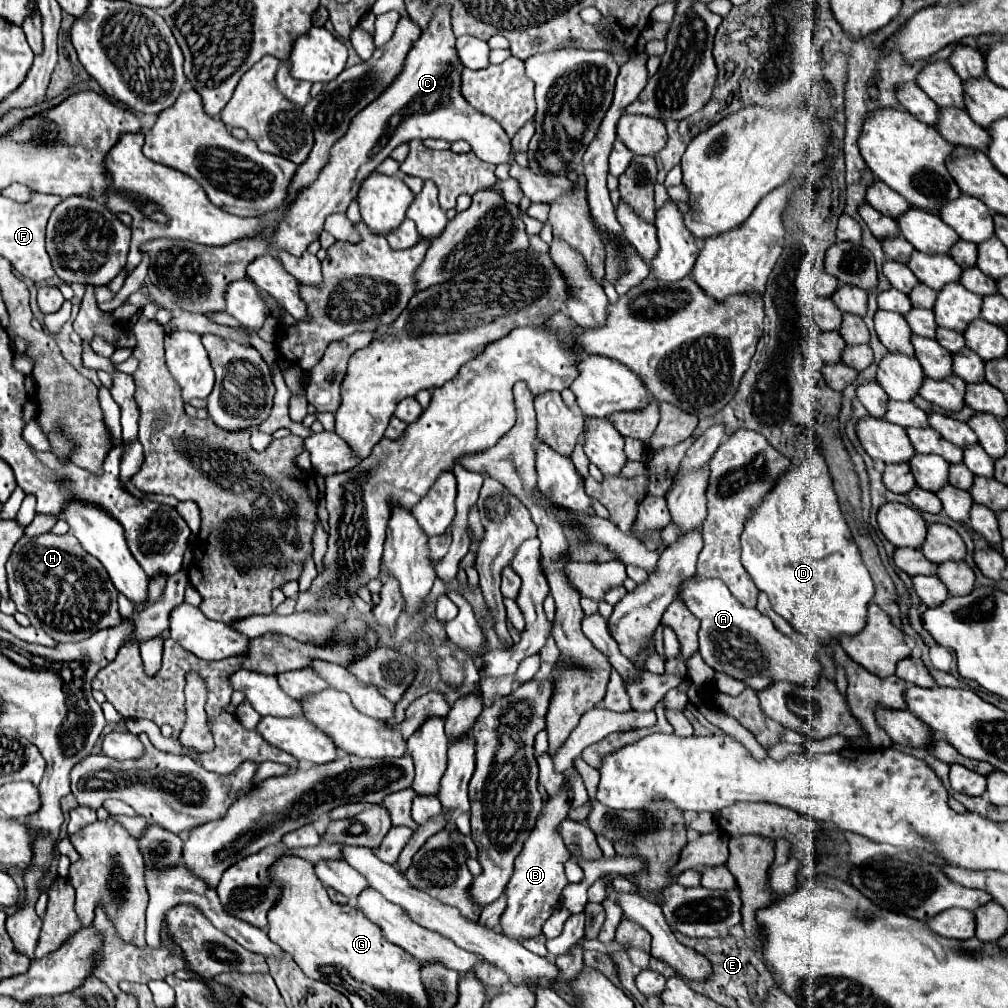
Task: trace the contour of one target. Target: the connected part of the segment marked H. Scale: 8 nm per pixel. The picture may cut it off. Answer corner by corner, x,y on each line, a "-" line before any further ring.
42,534
36,538
22,536
16,542
6,562
6,578
8,578
10,598
14,600
16,610
26,614
32,626
42,628
56,642
80,642
82,638
88,638
96,630
112,628
120,622
118,602
116,602
118,590
108,578
108,572
104,570
104,566
94,556
90,556
72,534
64,534
64,536

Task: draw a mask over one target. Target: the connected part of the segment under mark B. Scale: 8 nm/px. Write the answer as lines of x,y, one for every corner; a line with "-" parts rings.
564,780
560,792
556,796
546,798
546,806
542,808
536,826
524,844
524,850
518,854
514,862
514,874
506,888
508,906
500,920
504,934
514,940
534,938
542,932
542,924
550,918
554,904
560,900
560,894
568,884
564,874
564,862
570,860
570,852
564,846
564,840
560,838
558,826
568,818
570,802
572,802
572,788
568,780

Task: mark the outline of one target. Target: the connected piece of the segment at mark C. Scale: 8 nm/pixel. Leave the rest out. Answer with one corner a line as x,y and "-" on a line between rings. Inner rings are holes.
438,6
436,14
432,14
428,30
422,32
418,42
408,52
402,74
378,100
374,100
370,106
354,116
348,132
332,146
328,164
320,170
316,182
312,182
312,186
304,186
304,190
300,190
300,194
292,198
284,220
276,224
274,234
268,240
268,252
274,258
282,250
292,256
300,256
314,240
320,238
326,216
334,212
346,212
350,202
358,194
360,182
364,182
364,178
368,178
368,174
376,170
376,166
384,162
396,146
410,140
442,138
448,142
470,142
472,152
480,160
494,166
508,164
510,176
518,180
524,196
528,196
532,202
552,204
572,186
566,176
548,178
542,174
534,174
530,168
520,168
518,162
512,158
512,144
504,128
496,120
474,110
460,96
462,64
456,56
454,42
456,38
450,24
450,8

